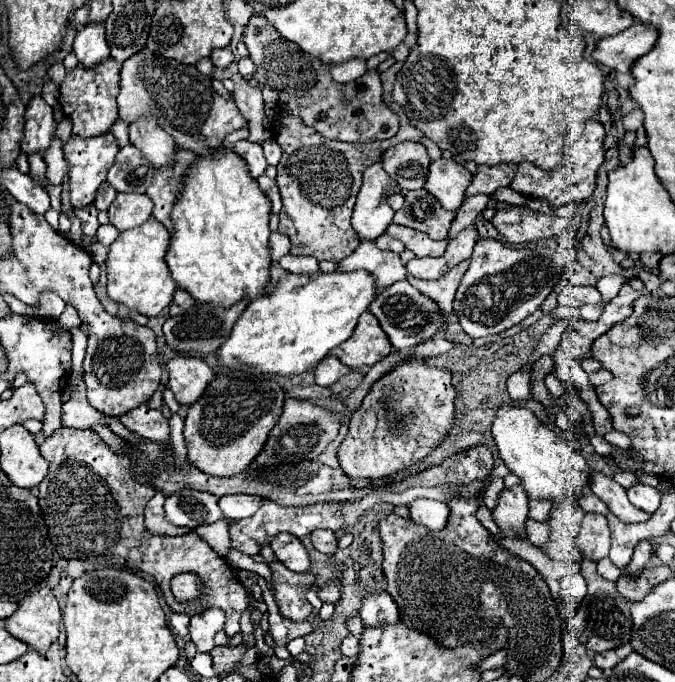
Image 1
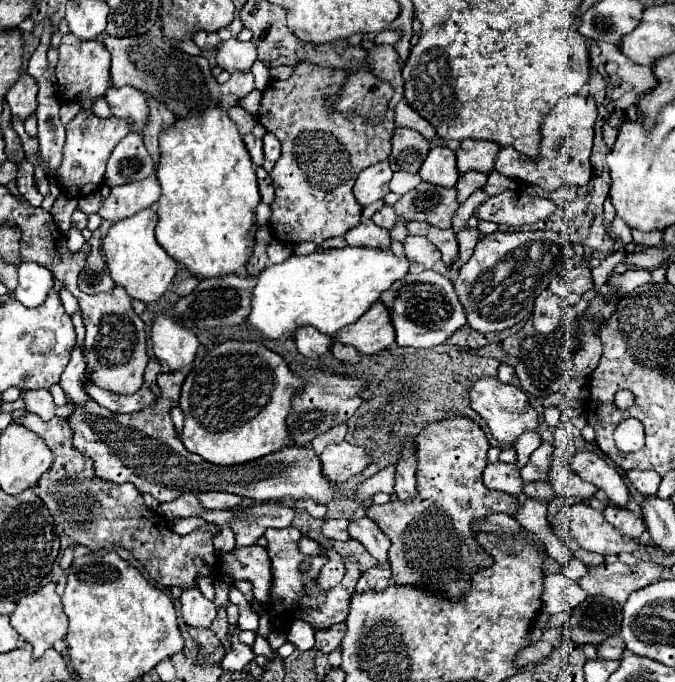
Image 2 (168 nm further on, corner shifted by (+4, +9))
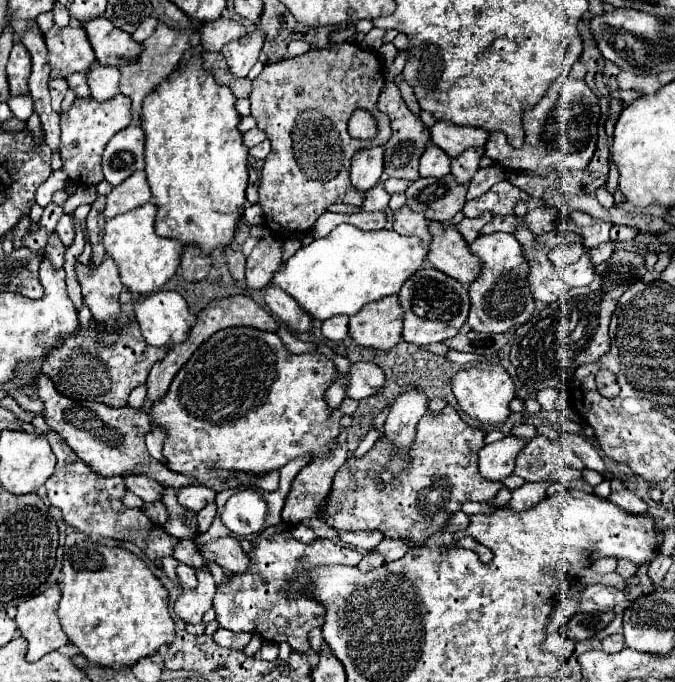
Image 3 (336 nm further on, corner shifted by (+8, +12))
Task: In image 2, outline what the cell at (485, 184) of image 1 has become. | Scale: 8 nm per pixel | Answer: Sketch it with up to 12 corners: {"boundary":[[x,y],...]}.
{"boundary":[[462,141],[456,151],[460,175],[472,169],[488,175],[500,145]]}

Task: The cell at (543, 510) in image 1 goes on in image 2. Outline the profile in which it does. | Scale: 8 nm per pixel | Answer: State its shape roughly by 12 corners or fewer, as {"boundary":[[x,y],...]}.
{"boundary":[[542,445],[520,471],[524,483],[548,481],[552,445]]}

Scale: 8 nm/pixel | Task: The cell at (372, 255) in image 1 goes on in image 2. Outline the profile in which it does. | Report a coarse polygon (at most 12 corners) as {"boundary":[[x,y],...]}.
{"boundary":[[372,221],[344,235],[350,247],[390,249],[390,235]]}

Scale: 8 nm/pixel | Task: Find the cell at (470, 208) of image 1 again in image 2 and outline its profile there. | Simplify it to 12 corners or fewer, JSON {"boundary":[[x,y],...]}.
{"boundary":[[476,171],[460,175],[458,203],[486,185],[486,175]]}

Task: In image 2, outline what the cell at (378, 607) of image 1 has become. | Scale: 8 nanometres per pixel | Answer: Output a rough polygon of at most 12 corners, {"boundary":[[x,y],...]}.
{"boundary":[[388,567],[364,571],[356,593],[384,591],[390,585]]}

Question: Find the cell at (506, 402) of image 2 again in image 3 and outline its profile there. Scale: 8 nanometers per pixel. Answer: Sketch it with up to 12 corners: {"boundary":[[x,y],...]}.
{"boundary":[[498,360],[452,376],[460,408],[482,424],[510,416],[514,380]]}

